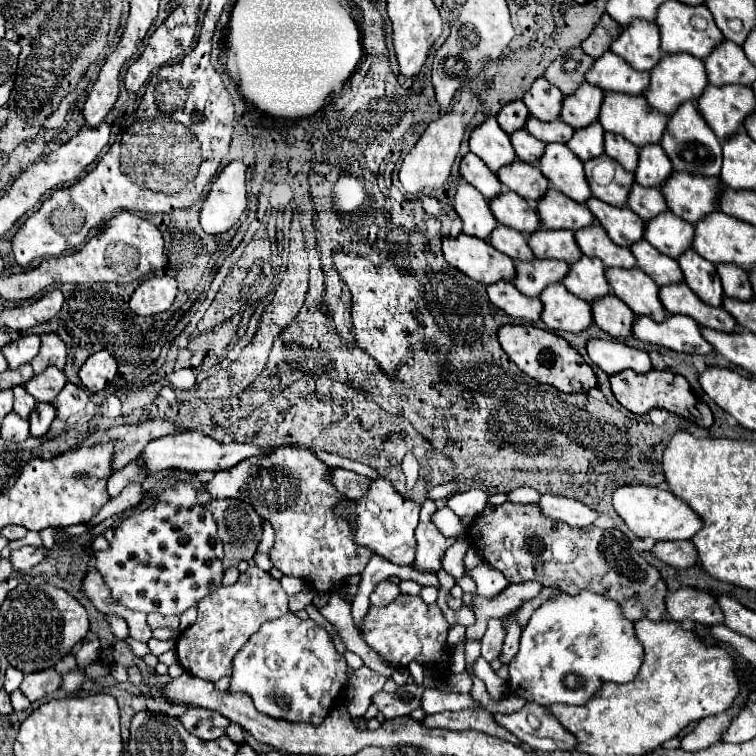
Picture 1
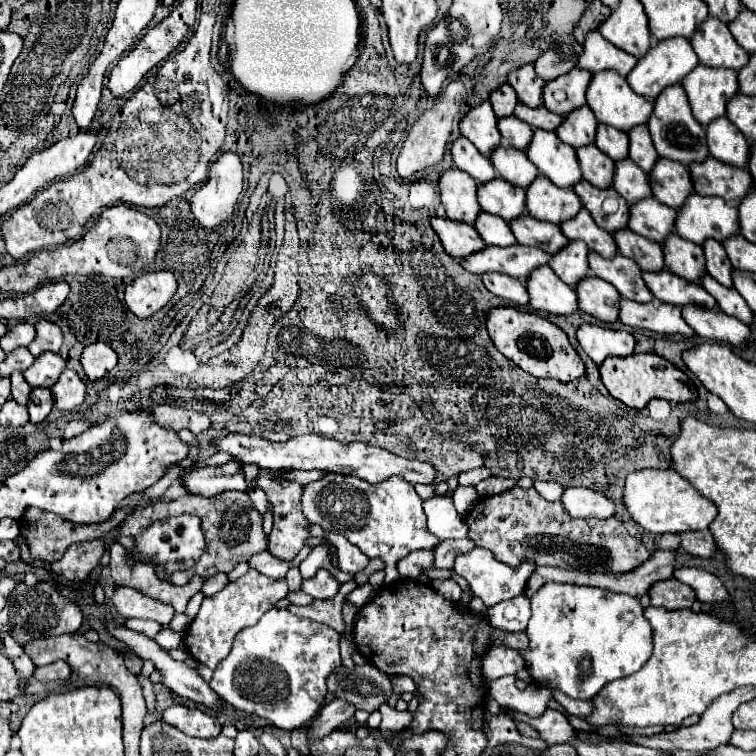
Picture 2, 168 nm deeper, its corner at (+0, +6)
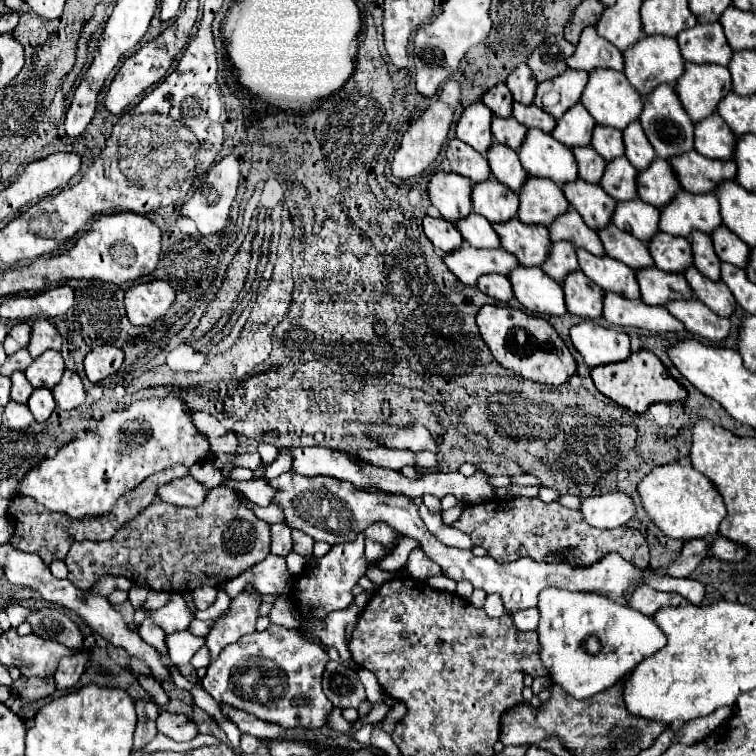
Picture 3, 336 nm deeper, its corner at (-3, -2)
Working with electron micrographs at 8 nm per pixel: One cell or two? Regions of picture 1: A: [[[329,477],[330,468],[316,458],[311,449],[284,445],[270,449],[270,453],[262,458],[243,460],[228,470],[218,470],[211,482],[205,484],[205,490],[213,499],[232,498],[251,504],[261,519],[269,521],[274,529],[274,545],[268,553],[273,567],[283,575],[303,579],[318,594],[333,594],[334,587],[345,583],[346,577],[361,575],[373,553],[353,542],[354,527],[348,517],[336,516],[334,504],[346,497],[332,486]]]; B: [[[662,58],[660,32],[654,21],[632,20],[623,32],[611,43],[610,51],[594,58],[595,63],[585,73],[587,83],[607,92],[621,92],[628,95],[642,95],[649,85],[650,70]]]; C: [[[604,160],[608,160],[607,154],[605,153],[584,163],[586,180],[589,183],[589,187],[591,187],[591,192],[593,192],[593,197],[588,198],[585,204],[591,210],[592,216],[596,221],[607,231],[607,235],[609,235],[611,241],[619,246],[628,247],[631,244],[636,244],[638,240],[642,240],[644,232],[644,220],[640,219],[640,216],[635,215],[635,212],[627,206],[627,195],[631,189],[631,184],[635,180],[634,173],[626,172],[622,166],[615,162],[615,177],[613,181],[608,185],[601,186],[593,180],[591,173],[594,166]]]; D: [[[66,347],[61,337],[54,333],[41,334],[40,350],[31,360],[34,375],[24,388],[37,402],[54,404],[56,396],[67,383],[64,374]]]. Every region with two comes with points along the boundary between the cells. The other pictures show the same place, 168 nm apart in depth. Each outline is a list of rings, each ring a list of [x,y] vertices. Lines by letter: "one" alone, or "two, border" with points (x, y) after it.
A: one
B: two, border (610, 51), (620, 55), (636, 69), (649, 72)
C: two, border (593, 197), (613, 205), (626, 205)
D: two, border (62, 370), (59, 367), (47, 365), (40, 372), (34, 374)

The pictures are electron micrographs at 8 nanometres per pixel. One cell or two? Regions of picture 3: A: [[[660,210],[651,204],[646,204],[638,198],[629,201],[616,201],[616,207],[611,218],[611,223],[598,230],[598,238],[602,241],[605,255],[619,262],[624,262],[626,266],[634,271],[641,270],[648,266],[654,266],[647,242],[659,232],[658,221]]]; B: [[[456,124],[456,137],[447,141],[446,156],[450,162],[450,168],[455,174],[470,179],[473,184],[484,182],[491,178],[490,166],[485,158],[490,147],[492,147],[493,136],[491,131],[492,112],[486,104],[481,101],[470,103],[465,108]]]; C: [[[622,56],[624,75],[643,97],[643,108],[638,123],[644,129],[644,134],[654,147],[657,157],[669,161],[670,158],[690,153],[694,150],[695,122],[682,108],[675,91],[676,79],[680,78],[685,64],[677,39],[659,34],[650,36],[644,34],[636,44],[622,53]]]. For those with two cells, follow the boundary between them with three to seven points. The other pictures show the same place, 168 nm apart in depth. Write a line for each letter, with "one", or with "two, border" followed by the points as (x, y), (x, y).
A: two, border (611, 223), (629, 233), (646, 243)
B: two, border (456, 137), (470, 145), (484, 155)
C: two, border (674, 85), (671, 83), (661, 83), (643, 97)

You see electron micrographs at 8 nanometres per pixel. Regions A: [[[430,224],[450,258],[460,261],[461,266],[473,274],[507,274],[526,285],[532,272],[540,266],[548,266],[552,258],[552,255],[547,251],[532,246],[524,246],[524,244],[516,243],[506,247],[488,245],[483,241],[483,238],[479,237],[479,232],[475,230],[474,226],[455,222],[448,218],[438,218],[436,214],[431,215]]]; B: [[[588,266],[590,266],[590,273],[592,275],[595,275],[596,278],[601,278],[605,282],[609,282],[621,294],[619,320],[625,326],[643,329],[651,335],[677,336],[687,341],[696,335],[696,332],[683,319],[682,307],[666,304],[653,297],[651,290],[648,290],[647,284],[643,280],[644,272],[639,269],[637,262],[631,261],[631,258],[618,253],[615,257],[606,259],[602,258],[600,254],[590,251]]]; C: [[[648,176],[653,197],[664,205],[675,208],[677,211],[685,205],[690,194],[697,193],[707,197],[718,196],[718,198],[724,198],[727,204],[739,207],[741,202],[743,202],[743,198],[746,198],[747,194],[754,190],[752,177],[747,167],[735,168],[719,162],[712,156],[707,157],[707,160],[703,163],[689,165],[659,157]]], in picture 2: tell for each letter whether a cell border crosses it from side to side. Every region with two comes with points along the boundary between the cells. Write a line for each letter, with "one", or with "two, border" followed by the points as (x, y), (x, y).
A: two, border (488, 245), (474, 253), (460, 261)
B: two, border (621, 297), (640, 302), (654, 299)
C: two, border (688, 165), (691, 179), (694, 192)

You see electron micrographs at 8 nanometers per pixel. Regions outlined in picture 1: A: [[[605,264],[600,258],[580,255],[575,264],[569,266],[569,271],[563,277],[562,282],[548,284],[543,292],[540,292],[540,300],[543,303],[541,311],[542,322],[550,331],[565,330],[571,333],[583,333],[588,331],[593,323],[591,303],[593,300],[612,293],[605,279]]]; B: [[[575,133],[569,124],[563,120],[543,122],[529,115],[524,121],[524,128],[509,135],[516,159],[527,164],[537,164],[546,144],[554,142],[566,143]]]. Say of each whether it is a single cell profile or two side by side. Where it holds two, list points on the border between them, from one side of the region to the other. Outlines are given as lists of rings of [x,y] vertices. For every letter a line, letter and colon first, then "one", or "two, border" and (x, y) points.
A: two, border (560, 283), (574, 295), (590, 303)
B: two, border (523, 128), (534, 137), (545, 144)

